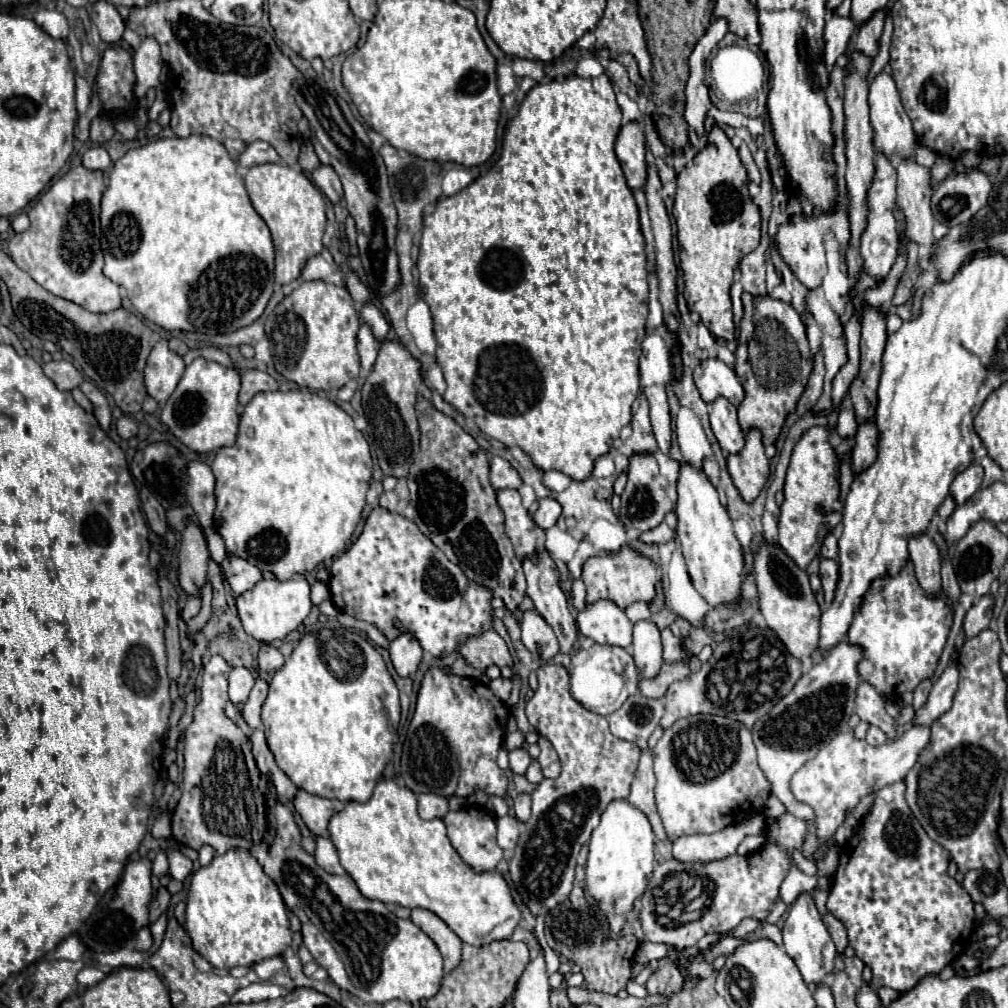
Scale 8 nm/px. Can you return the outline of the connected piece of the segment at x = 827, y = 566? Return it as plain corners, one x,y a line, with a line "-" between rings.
821,559
819,577
821,577
821,583
823,583
825,601
831,603
831,601
833,601
833,591
835,591
835,587
837,587
837,579
839,579
837,561
833,561
833,559

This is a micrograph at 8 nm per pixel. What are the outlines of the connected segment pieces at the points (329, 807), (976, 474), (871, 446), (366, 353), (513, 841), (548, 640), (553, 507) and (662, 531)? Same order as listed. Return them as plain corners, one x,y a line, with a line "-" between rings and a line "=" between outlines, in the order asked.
299,791
295,797
295,809
301,813
311,833
319,837
329,837
327,823
335,813
345,809
345,803
337,799
323,799
317,795
309,795
307,791
=
971,463
965,471
961,471
951,485
951,495
955,497
957,505
965,503
973,493
977,493
981,487
981,481
983,481
983,467
981,465
=
865,421
857,427
855,445
853,445
853,469
855,473
865,471
869,463
877,457
877,427
875,421
=
363,323
357,333
357,351
361,357
361,367
371,369
375,365
379,349
377,349
377,339
373,337
373,331
367,323
=
499,817
497,819
497,843
501,849
515,849
519,839
519,821
515,817
=
537,611
523,613
521,639
525,647
539,659
553,659
559,653
559,643
551,625
=
547,497
547,499
537,499
531,507
529,507
529,515
533,517
533,521
543,527
543,529
549,529
557,523
559,515
561,515
561,505
=
659,523
655,529
645,531
645,533
639,535
639,541
641,541
641,543
647,543
647,545
667,543
669,539
673,539
673,531
667,527
667,523

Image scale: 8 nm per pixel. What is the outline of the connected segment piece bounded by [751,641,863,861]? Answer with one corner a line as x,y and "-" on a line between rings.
849,641
839,643
821,661
817,661
813,665
813,669
795,683
793,691
789,695
785,695
751,729
753,743
755,743
757,755
759,755
759,767
771,783
771,793
777,799
785,801
785,807
795,817
801,817
809,823
809,835
803,845
803,855
813,861
819,857
819,843
817,843
815,825
813,825
813,809
809,805
799,803
795,797
791,799
789,781
791,781
793,773
805,761
813,759
813,755
817,755
817,751
839,733
839,725
841,725
841,731
847,727
845,723
855,713
853,703
857,697
857,685
861,683
857,665
861,659
863,659
861,645
855,645

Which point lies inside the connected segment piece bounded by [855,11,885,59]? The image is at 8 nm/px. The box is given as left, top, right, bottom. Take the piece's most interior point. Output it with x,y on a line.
868,41

